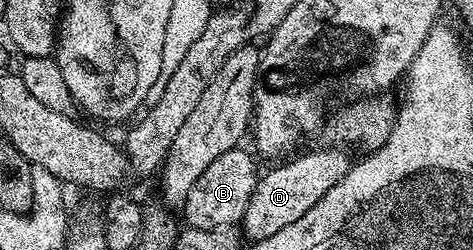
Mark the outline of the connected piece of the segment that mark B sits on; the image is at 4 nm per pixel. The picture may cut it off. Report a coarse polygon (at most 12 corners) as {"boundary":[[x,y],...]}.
{"boundary":[[239,146],[194,181],[182,214],[194,229],[237,226],[258,178]]}

